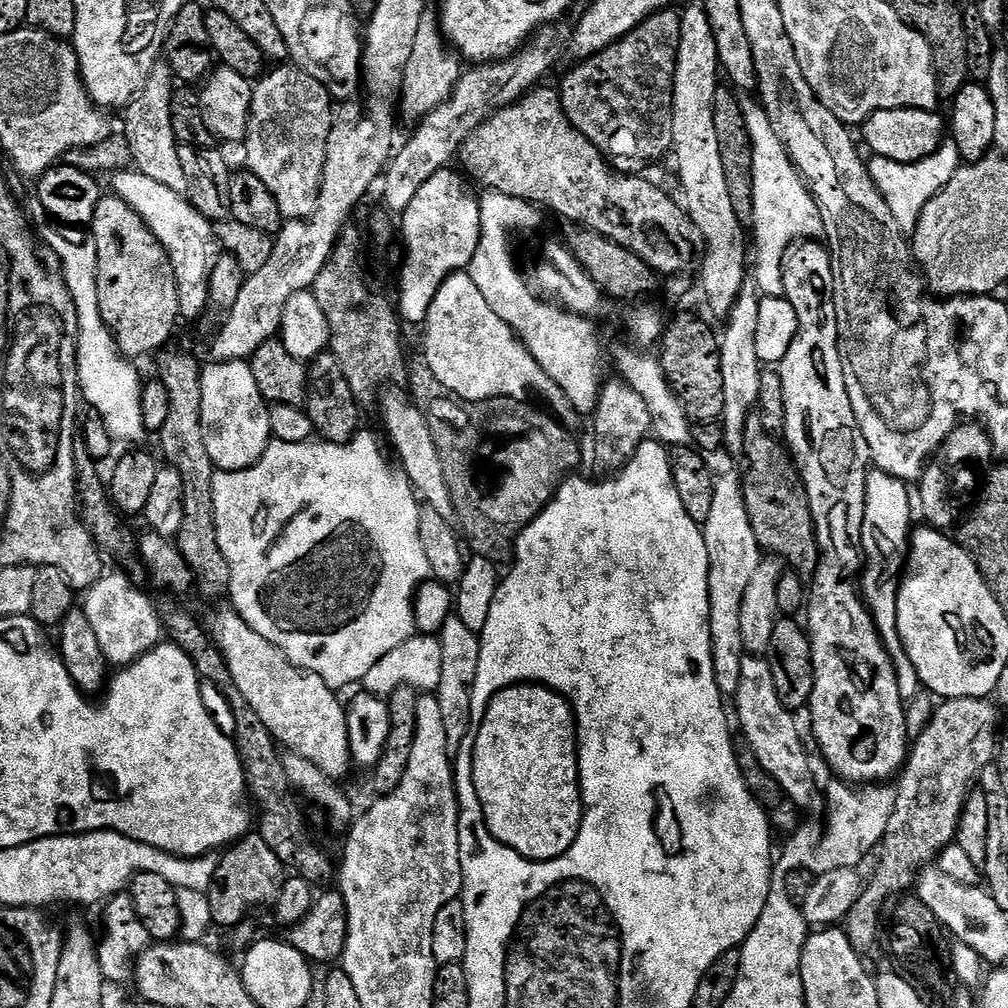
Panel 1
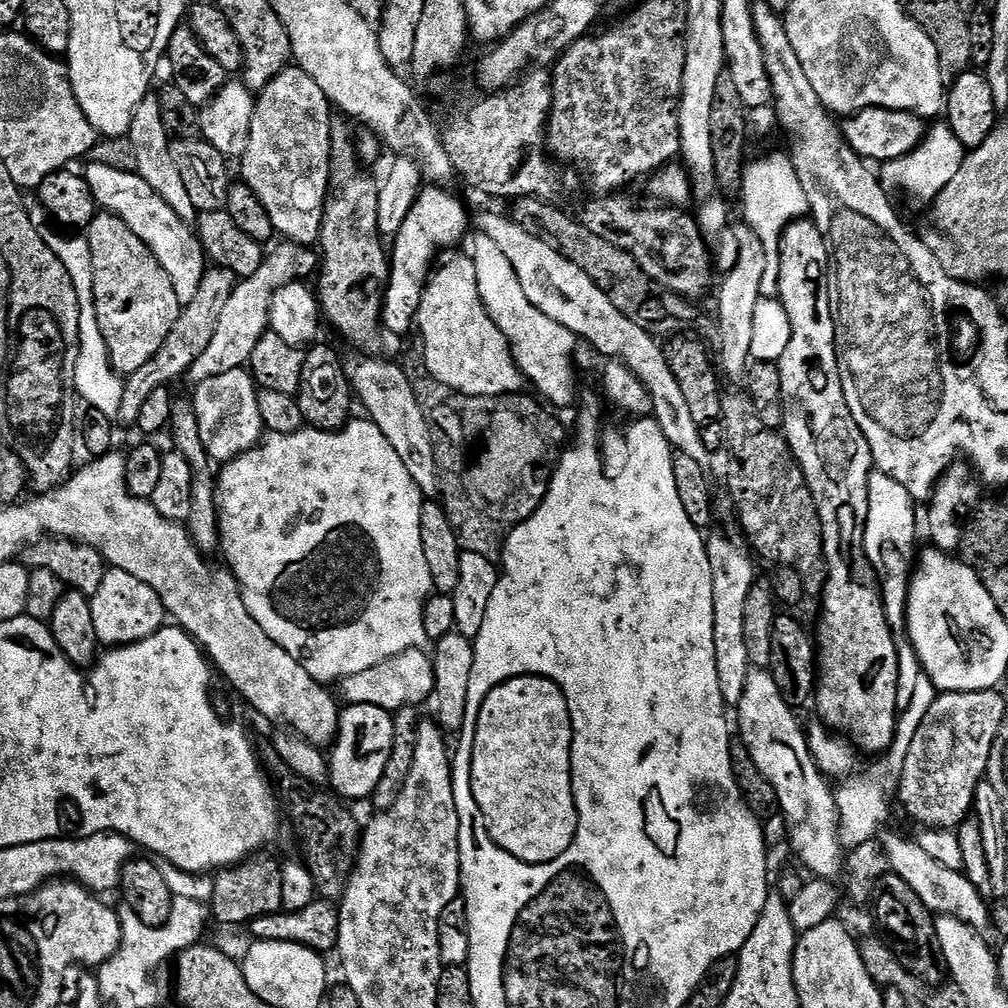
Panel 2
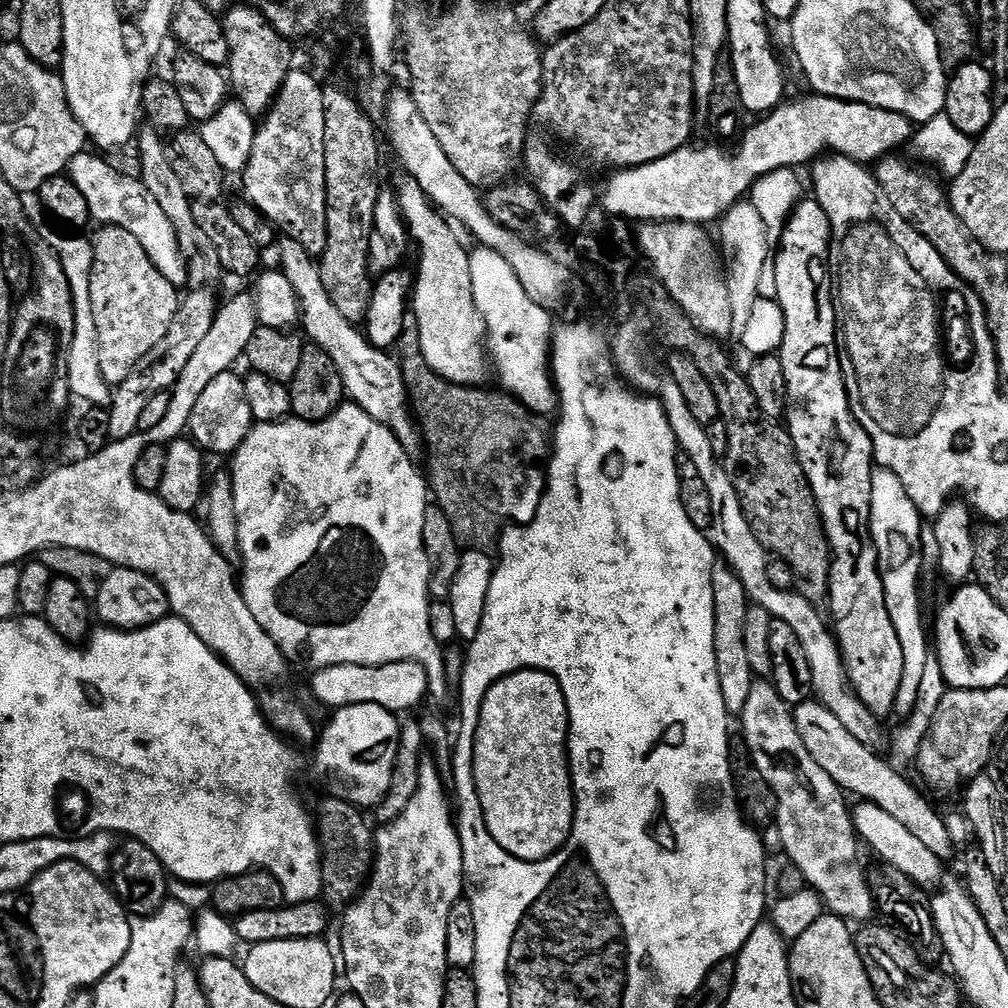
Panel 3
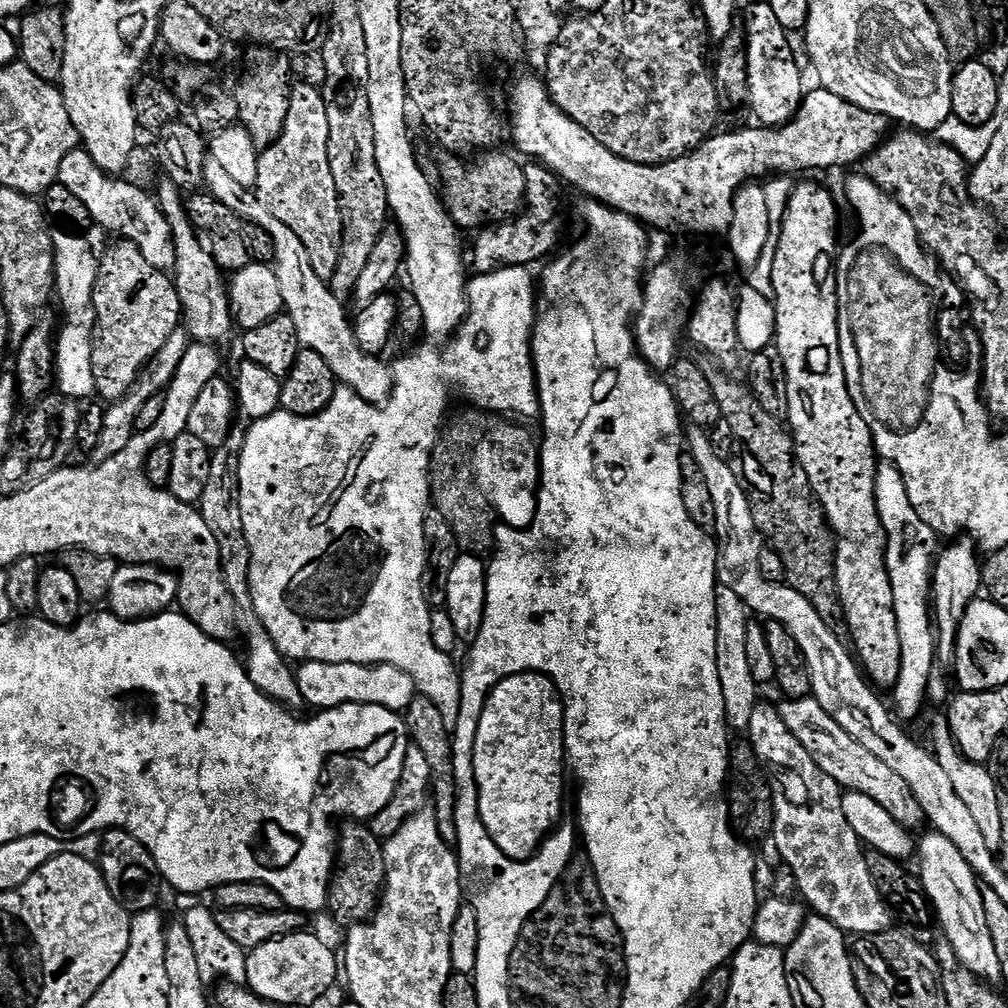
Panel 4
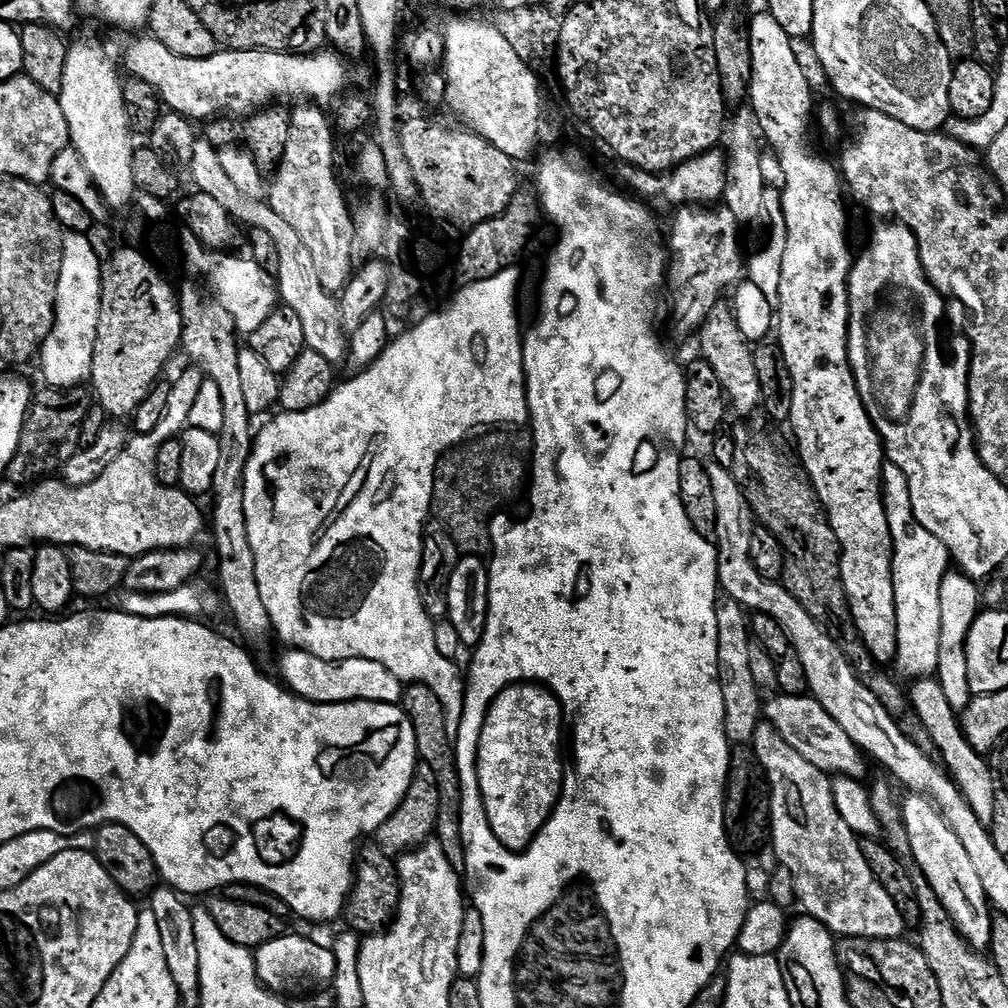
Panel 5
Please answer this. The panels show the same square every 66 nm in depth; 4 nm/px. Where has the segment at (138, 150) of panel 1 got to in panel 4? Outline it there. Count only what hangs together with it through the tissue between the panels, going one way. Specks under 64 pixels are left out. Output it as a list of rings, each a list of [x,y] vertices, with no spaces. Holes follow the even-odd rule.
[[[161,179],[154,189],[154,199],[160,205],[166,222],[170,222],[172,241],[176,247],[174,283],[186,331],[193,341],[219,345],[219,340],[226,339],[231,334],[232,328],[234,329],[233,306],[230,303],[225,273],[218,267],[216,259],[208,252],[199,232],[192,225],[181,188],[173,180]]]

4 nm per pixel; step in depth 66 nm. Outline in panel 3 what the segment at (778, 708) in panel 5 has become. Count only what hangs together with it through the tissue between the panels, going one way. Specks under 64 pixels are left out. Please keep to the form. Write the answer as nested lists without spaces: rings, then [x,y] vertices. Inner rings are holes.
[[[810,698],[805,704],[795,705],[792,717],[798,726],[798,735],[802,742],[806,742],[806,750],[810,750],[810,758],[834,778],[834,782],[845,793],[860,796],[861,801],[877,804],[890,818],[894,818],[900,825],[906,826],[911,834],[919,839],[938,859],[948,862],[954,851],[950,832],[945,819],[936,813],[935,808],[920,794],[919,790],[907,780],[891,763],[877,754],[873,749],[867,748],[826,706]]]

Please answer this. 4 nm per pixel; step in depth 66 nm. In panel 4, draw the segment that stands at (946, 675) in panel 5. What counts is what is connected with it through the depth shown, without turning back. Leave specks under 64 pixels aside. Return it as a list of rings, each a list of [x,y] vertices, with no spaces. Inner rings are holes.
[[[956,538],[949,544],[952,545],[944,553],[941,551],[935,557],[930,593],[930,608],[934,613],[936,650],[939,663],[944,666],[951,665],[955,661],[956,635],[960,629],[960,623],[972,601],[977,599],[981,595],[980,590],[982,591],[982,562],[978,557],[976,545],[967,538]]]

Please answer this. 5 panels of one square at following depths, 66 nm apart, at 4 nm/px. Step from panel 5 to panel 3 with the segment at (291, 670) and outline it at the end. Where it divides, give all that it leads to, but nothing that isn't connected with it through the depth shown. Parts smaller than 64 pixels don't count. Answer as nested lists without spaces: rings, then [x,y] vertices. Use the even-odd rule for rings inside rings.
[[[394,662],[378,666],[358,666],[343,664],[337,668],[322,668],[315,673],[312,680],[312,692],[320,704],[325,704],[329,710],[373,704],[382,706],[393,714],[408,714],[423,702],[429,695],[428,675],[422,666],[414,662]]]

